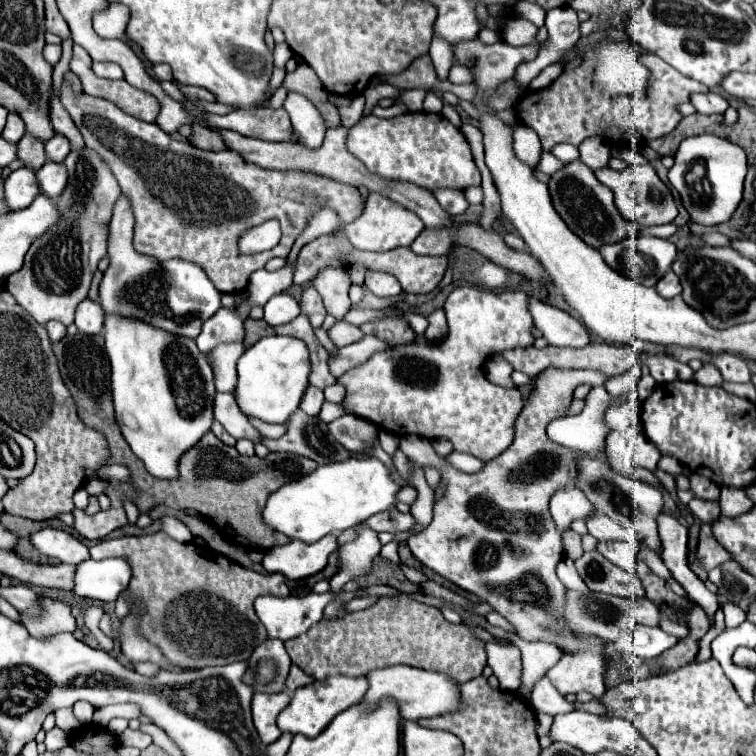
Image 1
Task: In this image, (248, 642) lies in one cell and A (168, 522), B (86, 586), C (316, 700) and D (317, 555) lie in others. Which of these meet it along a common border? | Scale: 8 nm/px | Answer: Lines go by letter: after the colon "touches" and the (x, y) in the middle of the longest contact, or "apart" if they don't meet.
A: touches (174, 538)
B: touches (125, 561)
C: apart
D: touches (279, 573)

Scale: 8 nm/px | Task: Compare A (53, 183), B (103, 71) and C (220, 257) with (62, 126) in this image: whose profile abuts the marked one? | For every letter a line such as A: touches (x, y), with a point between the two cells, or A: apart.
A: apart
B: apart
C: touches (73, 121)

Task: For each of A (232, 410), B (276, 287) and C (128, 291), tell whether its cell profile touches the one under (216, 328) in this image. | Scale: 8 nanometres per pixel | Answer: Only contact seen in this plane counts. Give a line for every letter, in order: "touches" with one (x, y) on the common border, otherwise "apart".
A: apart
B: touches (238, 313)
C: touches (205, 321)

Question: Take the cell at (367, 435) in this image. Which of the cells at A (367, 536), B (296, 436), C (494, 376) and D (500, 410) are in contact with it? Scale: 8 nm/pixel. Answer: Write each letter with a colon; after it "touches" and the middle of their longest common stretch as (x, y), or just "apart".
A: apart
B: touches (337, 440)
C: apart
D: touches (364, 418)

